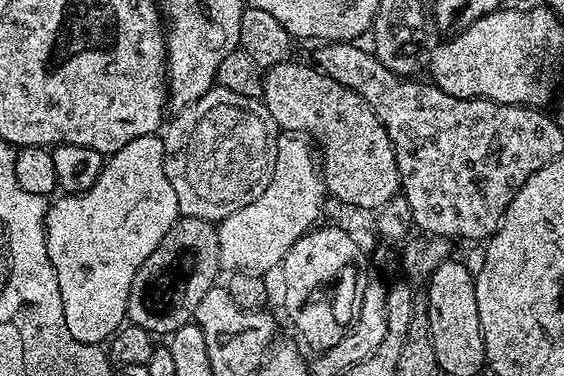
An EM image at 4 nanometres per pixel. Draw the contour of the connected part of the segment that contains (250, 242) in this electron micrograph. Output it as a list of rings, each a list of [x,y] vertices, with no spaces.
[[[298,135],[279,136],[276,143],[274,175],[271,176],[269,186],[258,199],[219,222],[219,261],[223,272],[267,274],[266,271],[275,266],[277,268],[283,262],[293,243],[317,224],[316,219],[320,215],[324,201],[326,202],[326,190],[313,148],[307,144],[309,145],[309,142]]]

